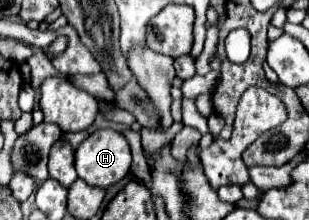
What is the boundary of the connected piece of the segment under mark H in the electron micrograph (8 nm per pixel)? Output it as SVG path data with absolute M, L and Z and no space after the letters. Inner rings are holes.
M95 130L75 150L75 168L89 186L109 188L127 176L131 168L131 150L121 132Z

